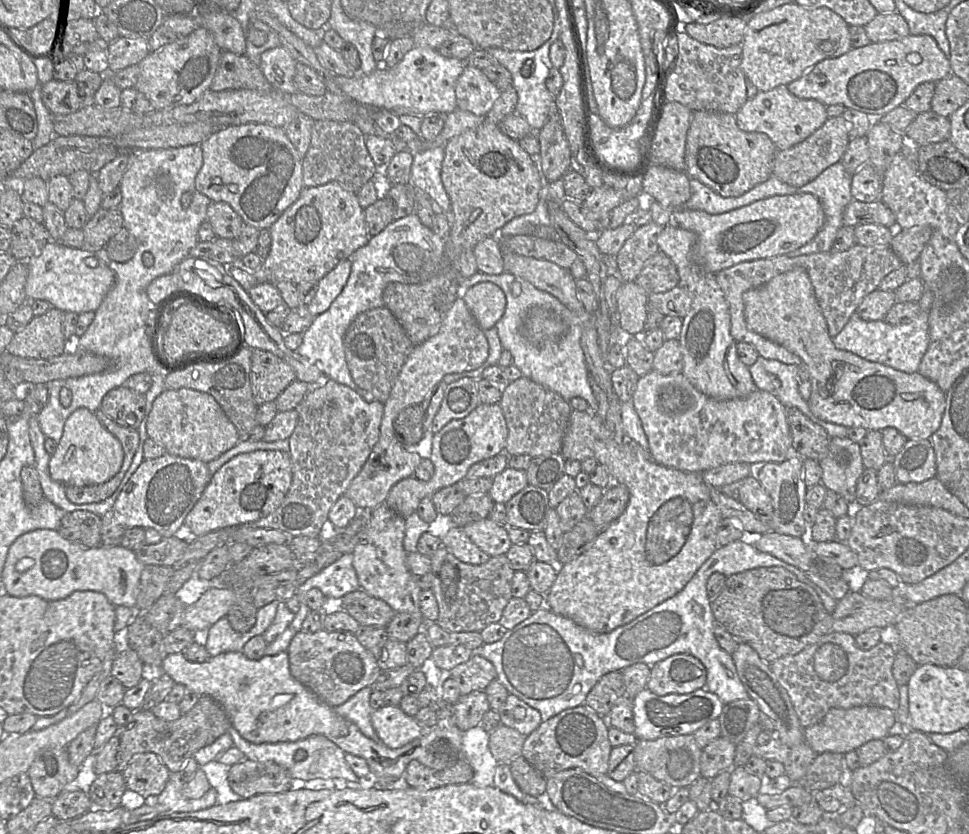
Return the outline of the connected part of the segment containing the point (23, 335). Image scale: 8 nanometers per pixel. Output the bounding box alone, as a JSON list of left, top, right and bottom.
[7,307,67,358]

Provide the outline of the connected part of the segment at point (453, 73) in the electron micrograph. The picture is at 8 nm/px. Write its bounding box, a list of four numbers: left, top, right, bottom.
[335,46,464,116]

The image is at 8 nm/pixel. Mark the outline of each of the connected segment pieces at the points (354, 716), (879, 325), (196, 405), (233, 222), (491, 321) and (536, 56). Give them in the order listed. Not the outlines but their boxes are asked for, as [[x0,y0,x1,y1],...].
[[334,687,382,743],[832,312,929,373],[146,388,240,462],[207,201,247,240],[462,282,506,330],[487,39,556,131]]

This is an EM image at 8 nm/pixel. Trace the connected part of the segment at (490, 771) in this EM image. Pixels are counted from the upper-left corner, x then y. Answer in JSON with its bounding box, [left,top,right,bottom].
[462,727,498,787]

